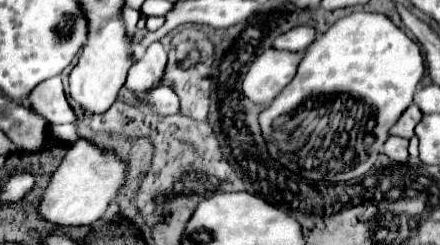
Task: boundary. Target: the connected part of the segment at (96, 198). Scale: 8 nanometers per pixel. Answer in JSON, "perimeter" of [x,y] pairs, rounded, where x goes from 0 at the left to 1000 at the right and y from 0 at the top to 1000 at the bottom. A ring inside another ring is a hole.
{"perimeter":[[[177,567],[159,592],[136,682],[118,706],[118,731],[100,771],[100,796],[82,853],[105,902],[123,918],[141,918],[141,927],[205,918],[241,861],[259,796],[268,788],[273,755],[282,747],[282,714],[286,714],[286,673],[277,657],[232,624],[209,584]]]}

